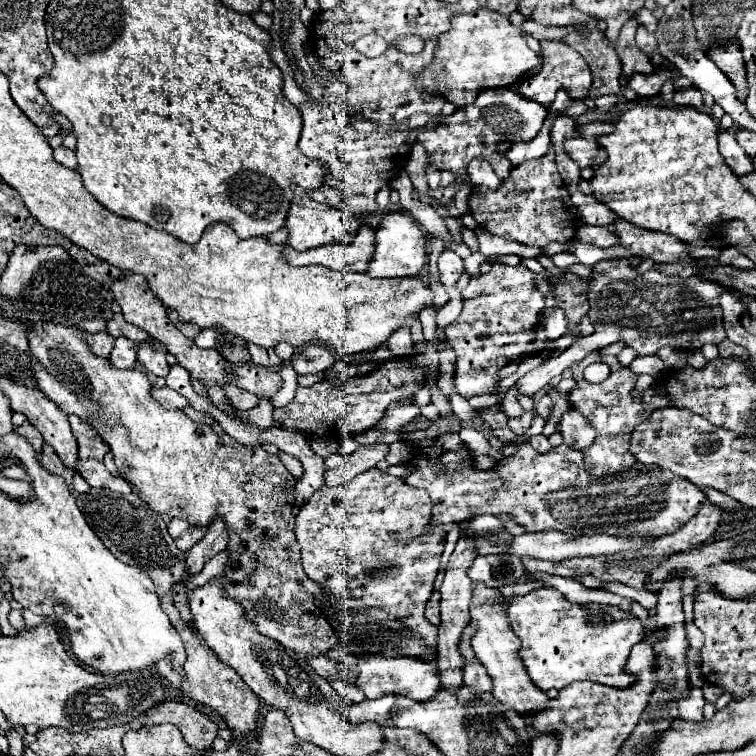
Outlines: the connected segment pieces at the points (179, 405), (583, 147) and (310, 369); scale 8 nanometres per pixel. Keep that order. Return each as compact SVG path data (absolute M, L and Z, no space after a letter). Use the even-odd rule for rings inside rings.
M152 388L152 396L164 406L164 408L170 408L170 410L184 410L184 408L188 408L190 406L190 402L184 398L184 396L180 396L180 394L176 394L174 390L170 390L170 388Z
M582 136L566 138L564 150L580 168L592 166L592 158L604 158L604 150L600 148L600 144L596 140L586 140Z
M314 342L312 346L306 346L300 354L294 356L292 366L298 374L316 374L328 370L334 362L336 362L336 354L328 350L324 344Z

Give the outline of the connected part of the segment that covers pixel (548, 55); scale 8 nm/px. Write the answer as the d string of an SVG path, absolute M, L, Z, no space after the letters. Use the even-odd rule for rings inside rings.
M540 40L540 48L542 48L542 68L540 68L540 72L526 78L520 84L518 92L524 98L534 100L534 102L538 102L542 106L550 106L560 88L564 88L572 98L584 98L588 88L590 88L590 82L592 82L590 68L584 62L584 58L574 48L570 48L568 44L556 42L556 40Z

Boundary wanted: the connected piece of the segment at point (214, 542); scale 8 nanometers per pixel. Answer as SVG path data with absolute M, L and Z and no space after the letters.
M216 518L208 528L206 536L196 546L190 548L186 558L188 574L198 574L202 566L218 552L222 552L226 546L228 546L228 524L222 518Z

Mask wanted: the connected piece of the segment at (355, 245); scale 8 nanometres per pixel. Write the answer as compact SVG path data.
M362 224L356 232L352 244L326 244L318 248L310 248L304 252L298 252L290 246L284 246L284 260L292 266L310 266L320 264L330 270L340 272L364 272L368 266L368 258L372 258L372 246L376 244L376 232Z

